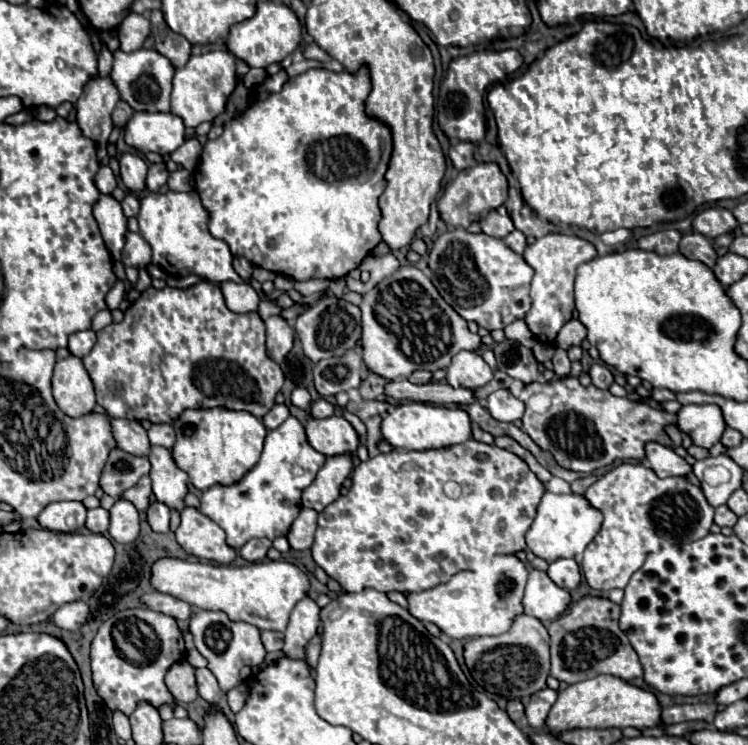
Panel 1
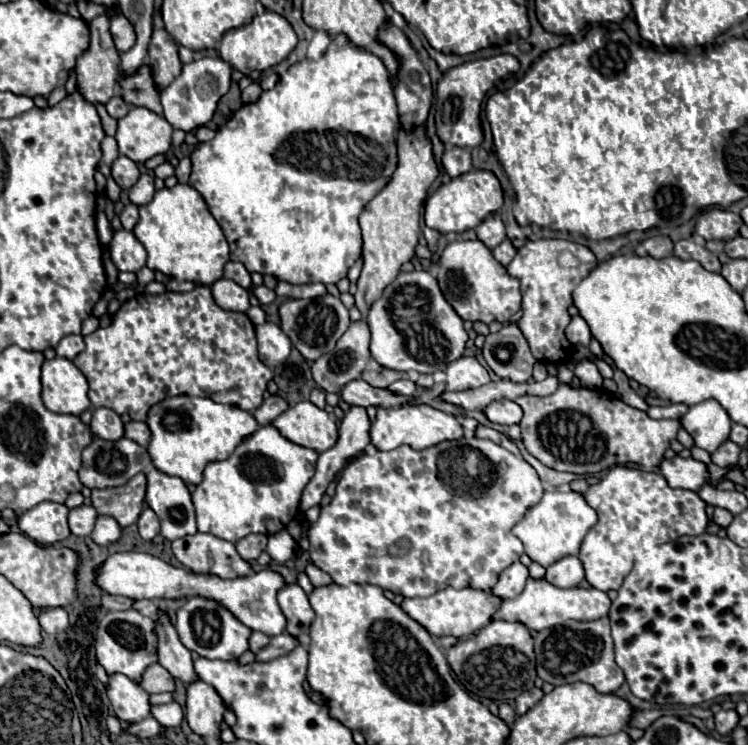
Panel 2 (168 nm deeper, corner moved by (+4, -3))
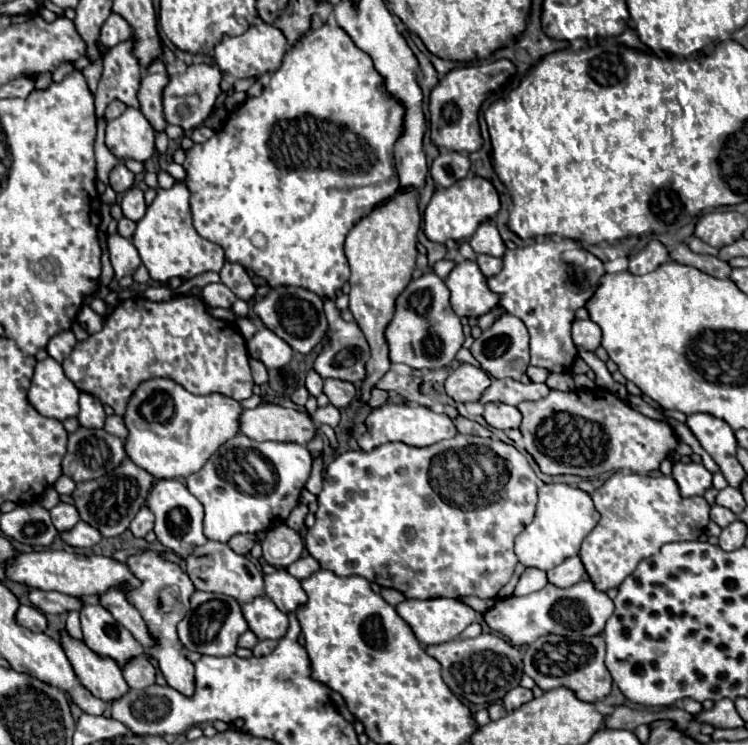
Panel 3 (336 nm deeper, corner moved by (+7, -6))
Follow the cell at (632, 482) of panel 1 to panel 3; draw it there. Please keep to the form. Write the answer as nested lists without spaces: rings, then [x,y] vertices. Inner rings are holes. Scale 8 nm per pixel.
[[[613,473],[593,495],[601,515],[597,527],[583,539],[583,565],[597,589],[619,587],[639,561],[665,543],[695,541],[709,523],[709,503],[703,497],[681,497],[673,477]]]

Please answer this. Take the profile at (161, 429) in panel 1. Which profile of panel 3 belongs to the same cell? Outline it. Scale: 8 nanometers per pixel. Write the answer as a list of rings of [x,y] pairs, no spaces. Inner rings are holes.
[[[107,415],[103,429],[107,433],[119,437],[119,439],[125,439],[127,437],[127,427],[125,427],[125,423],[123,423],[123,419],[119,415]]]

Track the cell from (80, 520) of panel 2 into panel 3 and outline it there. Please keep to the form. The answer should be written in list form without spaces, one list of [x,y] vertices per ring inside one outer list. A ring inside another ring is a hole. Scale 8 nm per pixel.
[[[57,503],[49,513],[51,513],[53,525],[57,527],[57,531],[67,531],[79,521],[79,513],[75,505],[69,505],[69,503]]]

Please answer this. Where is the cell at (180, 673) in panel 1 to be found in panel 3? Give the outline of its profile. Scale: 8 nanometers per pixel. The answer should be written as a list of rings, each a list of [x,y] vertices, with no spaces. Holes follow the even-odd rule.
[[[143,655],[127,661],[127,665],[121,667],[121,673],[131,689],[143,689],[155,683],[155,667]]]

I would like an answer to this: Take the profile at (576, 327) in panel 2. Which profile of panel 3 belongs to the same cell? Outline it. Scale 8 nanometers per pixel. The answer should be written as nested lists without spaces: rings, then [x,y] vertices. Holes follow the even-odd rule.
[[[577,319],[573,323],[573,343],[579,351],[595,351],[601,345],[601,329],[593,321]]]

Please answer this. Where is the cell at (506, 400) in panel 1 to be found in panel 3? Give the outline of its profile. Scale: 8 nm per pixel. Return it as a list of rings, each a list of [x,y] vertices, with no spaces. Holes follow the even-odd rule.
[[[487,403],[483,417],[495,429],[517,429],[521,425],[519,409],[505,403]]]

